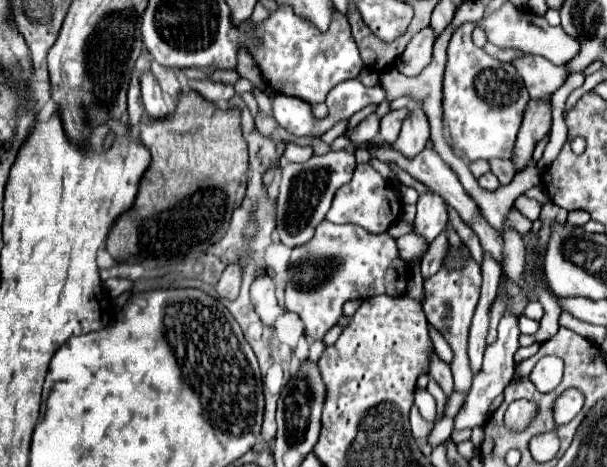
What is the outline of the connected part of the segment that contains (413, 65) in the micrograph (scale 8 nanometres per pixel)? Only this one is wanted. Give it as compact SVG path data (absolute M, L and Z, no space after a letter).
M428 26L424 30L420 30L410 44L406 46L406 50L402 52L396 68L404 74L404 76L418 76L432 60L432 46L434 46L434 30Z

